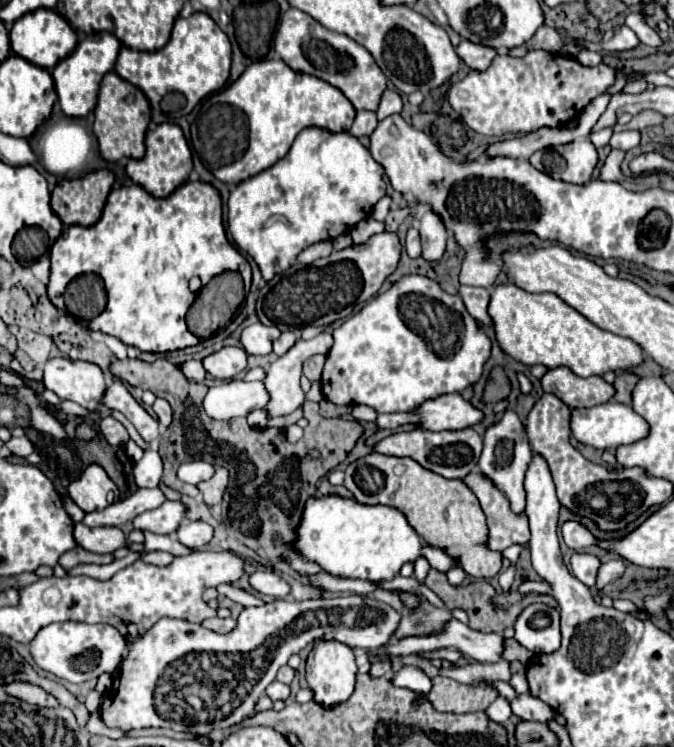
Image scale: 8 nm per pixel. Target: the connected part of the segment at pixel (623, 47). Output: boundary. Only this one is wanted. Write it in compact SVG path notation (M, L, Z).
M627 25L621 27L613 27L611 31L607 31L599 43L599 49L611 51L611 53L619 53L619 51L629 51L635 49L639 45L639 39L635 35L635 31L631 31Z

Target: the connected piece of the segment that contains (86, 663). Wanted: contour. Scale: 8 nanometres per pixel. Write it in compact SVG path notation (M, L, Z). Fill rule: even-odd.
M51 623L39 631L31 641L29 649L39 667L71 683L83 683L99 677L101 673L113 673L123 657L127 641L111 625L89 625L89 623Z

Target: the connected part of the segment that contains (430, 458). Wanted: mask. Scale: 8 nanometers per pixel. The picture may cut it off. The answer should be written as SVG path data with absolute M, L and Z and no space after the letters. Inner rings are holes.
M413 429L403 433L393 433L379 441L375 445L377 453L383 455L395 455L395 457L411 457L425 469L431 469L447 479L463 479L467 473L477 469L477 461L481 455L483 441L481 437L471 429L459 429L459 431L425 431L425 429Z

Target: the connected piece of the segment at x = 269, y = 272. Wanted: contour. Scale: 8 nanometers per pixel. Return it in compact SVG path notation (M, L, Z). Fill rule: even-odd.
M307 127L295 137L289 153L279 163L281 165L273 165L261 171L259 175L235 185L227 203L229 233L237 243L237 247L255 259L265 279L273 279L277 273L285 271L291 265L291 259L295 259L305 247L317 241L333 241L341 233L349 233L351 227L355 227L355 223L371 215L373 205L385 195L385 187L387 187L383 181L383 173L385 173L383 167L371 157L367 147L363 147L361 141L351 133L331 133L327 129ZM269 215L281 215L289 221L289 225L285 225L285 229L269 231L265 229Z

